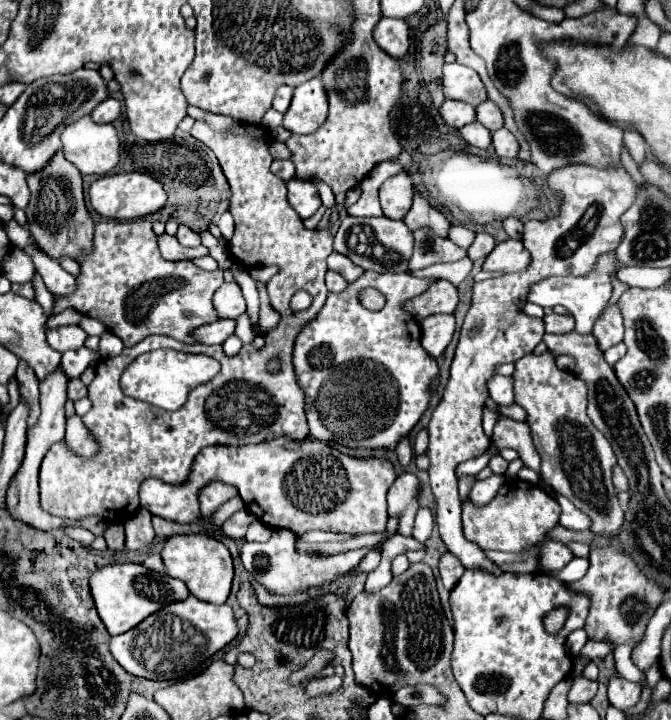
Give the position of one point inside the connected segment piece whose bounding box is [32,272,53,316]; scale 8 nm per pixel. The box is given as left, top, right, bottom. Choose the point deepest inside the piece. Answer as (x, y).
(42, 296)

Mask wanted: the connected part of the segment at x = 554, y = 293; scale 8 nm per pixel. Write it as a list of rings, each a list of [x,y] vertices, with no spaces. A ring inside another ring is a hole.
[[[605,252],[597,258],[597,264],[595,264],[593,272],[589,272],[589,276],[577,276],[577,278],[573,278],[573,276],[551,276],[551,278],[535,284],[531,288],[531,294],[527,300],[533,304],[539,304],[543,308],[553,308],[557,304],[567,308],[575,316],[575,322],[579,324],[579,332],[589,334],[593,330],[595,318],[601,314],[601,310],[607,306],[607,302],[613,294],[611,276],[615,276],[621,268],[625,268],[625,266],[617,260],[615,252]]]

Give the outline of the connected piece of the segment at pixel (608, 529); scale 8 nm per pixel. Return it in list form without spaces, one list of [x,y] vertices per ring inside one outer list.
[[[547,350],[545,354],[529,354],[529,356],[523,356],[521,360],[515,362],[515,372],[513,372],[513,380],[515,380],[515,402],[527,412],[527,426],[531,428],[531,438],[533,438],[533,444],[541,456],[541,476],[543,476],[543,482],[547,482],[557,494],[563,494],[567,500],[571,500],[571,504],[575,508],[579,508],[581,512],[585,512],[591,520],[593,520],[593,526],[591,530],[597,532],[597,534],[617,534],[621,524],[623,524],[623,510],[619,506],[619,500],[617,500],[617,490],[613,488],[611,484],[611,468],[617,464],[617,458],[611,450],[611,444],[605,440],[605,436],[601,436],[601,432],[597,432],[597,428],[593,426],[593,422],[589,420],[585,408],[587,408],[587,386],[585,382],[579,378],[579,376],[573,376],[573,372],[561,372],[557,366],[555,366],[555,360],[553,360],[553,354]]]

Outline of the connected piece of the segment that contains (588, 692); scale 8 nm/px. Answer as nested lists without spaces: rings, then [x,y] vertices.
[[[575,676],[573,686],[569,690],[569,702],[571,704],[585,704],[591,702],[597,692],[597,682],[587,680],[585,676]]]

